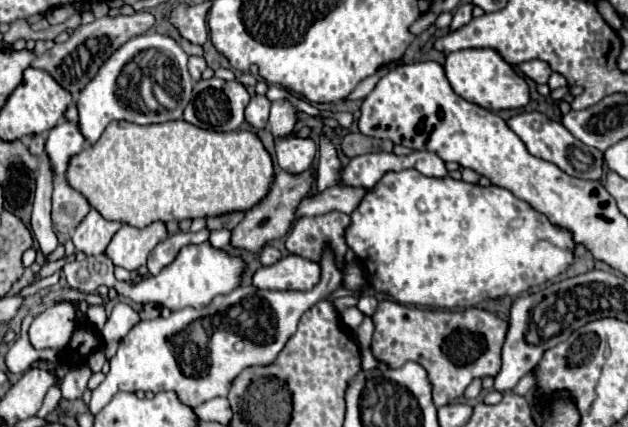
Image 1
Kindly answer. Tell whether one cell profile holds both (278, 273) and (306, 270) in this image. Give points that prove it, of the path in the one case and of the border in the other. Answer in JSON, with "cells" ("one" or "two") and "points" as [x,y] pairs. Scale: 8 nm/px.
{"cells":"one","points":[[290,276]]}

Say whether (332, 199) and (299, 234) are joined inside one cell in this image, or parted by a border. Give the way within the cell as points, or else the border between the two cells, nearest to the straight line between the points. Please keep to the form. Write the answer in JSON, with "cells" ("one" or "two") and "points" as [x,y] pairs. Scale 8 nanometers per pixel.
{"cells":"two","points":[[297,217],[323,215],[324,213],[329,213],[330,211],[339,211],[340,213],[350,215]]}

